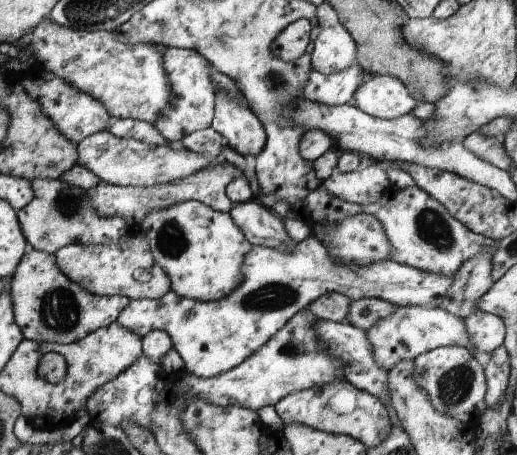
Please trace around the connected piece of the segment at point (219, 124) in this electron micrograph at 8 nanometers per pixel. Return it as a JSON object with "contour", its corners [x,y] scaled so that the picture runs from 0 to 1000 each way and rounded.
{"contour":[[[420,202],[410,279],[439,303],[435,316],[476,343],[497,343],[515,314],[509,273],[470,215],[445,218]]]}

